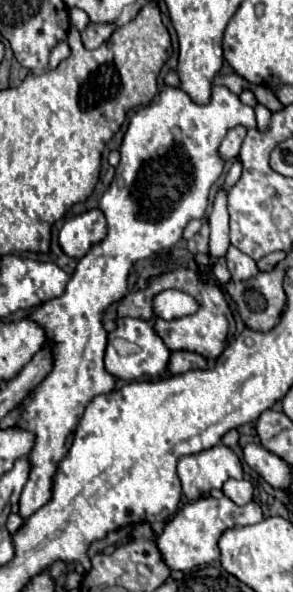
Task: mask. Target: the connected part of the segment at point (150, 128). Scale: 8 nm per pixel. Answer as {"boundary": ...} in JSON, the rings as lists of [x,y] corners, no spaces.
{"boundary":[[[224,85],[212,87],[212,99],[204,107],[192,103],[184,91],[174,87],[164,87],[154,103],[136,111],[134,117],[130,119],[130,125],[122,141],[120,163],[116,167],[114,181],[110,183],[110,189],[104,193],[98,205],[106,217],[106,229],[108,229],[106,237],[100,243],[94,243],[92,249],[80,259],[64,295],[40,305],[36,311],[28,315],[28,319],[38,323],[46,333],[44,345],[48,345],[52,351],[52,371],[44,377],[40,385],[36,385],[26,395],[26,399],[18,403],[20,415],[16,419],[16,427],[34,433],[34,447],[28,455],[30,477],[20,497],[20,515],[24,519],[28,519],[28,515],[32,515],[52,497],[52,475],[56,473],[56,463],[64,459],[64,455],[68,453],[68,447],[72,445],[72,435],[76,431],[76,425],[80,423],[80,415],[84,413],[86,405],[96,395],[114,389],[116,379],[108,375],[108,371],[104,371],[106,331],[102,327],[102,311],[110,303],[120,301],[128,293],[126,279],[134,261],[142,257],[152,257],[158,251],[174,247],[182,239],[182,231],[188,225],[188,221],[202,219],[206,215],[210,187],[218,181],[218,177],[224,171],[224,159],[220,157],[218,147],[224,135],[236,125],[244,125],[248,129],[256,127],[254,109],[246,107],[238,99],[238,95],[234,95]]]}

